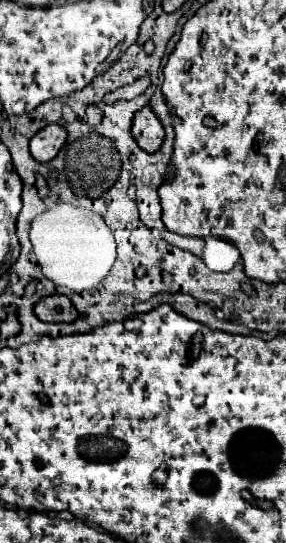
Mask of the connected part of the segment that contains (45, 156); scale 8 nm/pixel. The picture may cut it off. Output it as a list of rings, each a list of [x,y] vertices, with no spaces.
[[[50,123],[44,129],[40,129],[32,141],[30,141],[30,153],[40,163],[48,163],[54,159],[60,151],[60,147],[66,143],[66,129],[60,123]]]

